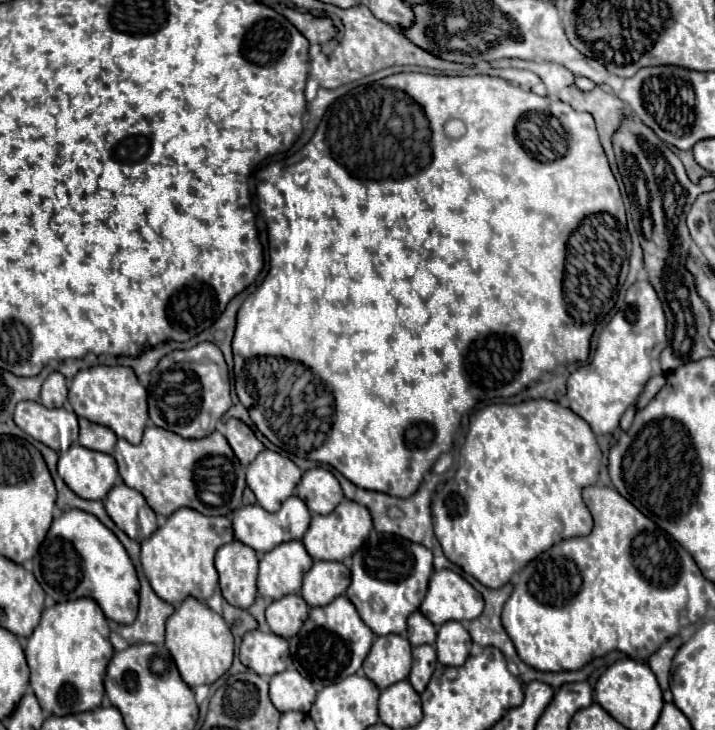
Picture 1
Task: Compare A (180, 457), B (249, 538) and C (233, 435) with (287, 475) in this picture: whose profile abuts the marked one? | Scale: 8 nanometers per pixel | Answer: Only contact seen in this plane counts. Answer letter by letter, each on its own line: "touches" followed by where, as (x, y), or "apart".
A: touches (245, 477)
B: touches (277, 510)
C: touches (255, 456)

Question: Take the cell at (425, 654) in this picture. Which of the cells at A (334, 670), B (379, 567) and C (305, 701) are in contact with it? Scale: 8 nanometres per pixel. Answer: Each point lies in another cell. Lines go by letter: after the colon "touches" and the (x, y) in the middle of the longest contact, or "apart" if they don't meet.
A: apart
B: apart
C: apart

